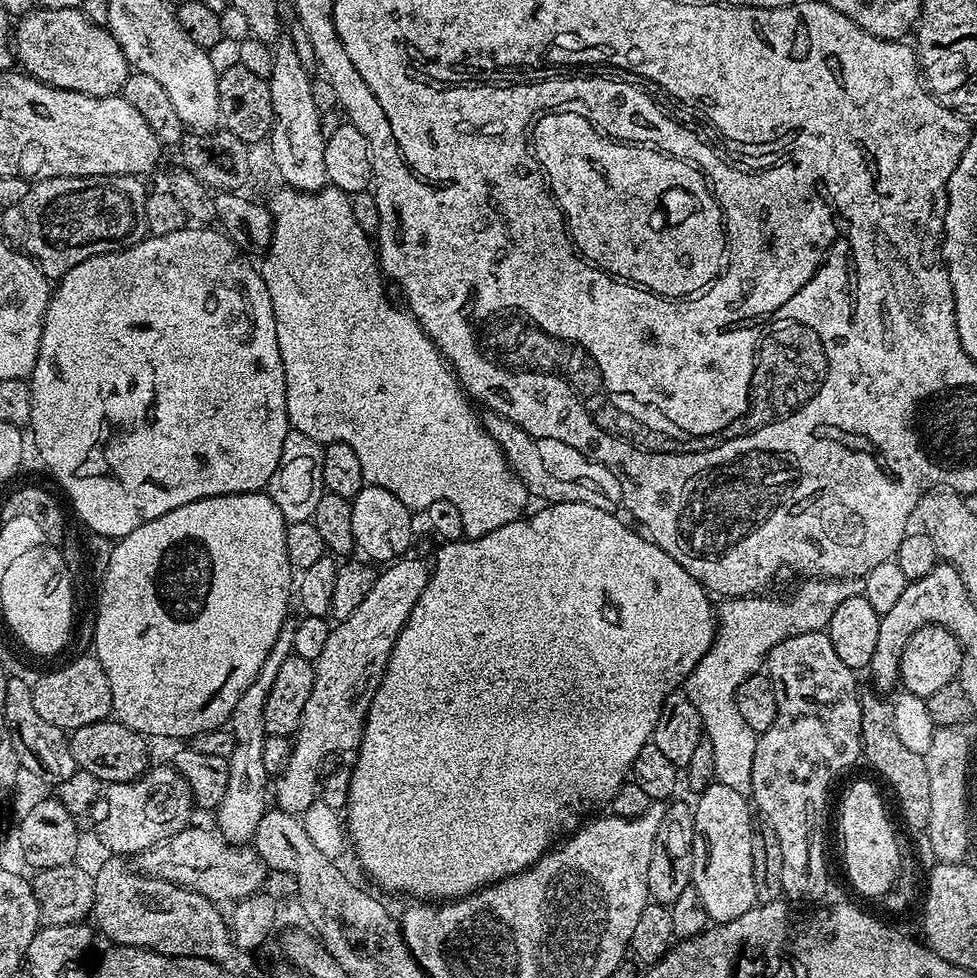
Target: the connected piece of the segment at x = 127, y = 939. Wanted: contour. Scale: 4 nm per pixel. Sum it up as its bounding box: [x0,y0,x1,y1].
[92,856,235,962]

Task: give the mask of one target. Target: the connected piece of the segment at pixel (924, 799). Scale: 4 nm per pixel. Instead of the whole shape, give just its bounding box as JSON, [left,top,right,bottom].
[860,695,930,829]

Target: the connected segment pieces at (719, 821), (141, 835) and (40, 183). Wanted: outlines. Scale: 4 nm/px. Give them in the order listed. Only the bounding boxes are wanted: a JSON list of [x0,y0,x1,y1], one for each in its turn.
[[691,782,756,924],[98,766,194,858],[23,176,149,282]]

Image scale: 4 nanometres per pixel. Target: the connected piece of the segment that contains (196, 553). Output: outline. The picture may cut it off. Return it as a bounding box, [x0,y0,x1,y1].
[94,490,294,738]

